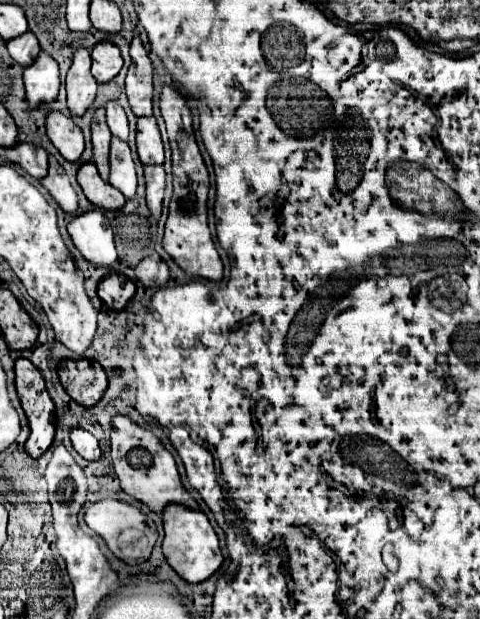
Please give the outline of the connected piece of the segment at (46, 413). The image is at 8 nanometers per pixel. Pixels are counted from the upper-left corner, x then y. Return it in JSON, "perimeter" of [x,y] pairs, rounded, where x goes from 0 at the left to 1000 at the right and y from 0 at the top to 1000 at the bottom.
{"perimeter":[[[54,578],[33,582],[33,630],[63,682],[63,708],[54,714],[54,730],[67,740],[83,740],[113,711],[117,659],[96,633],[88,604]]]}

